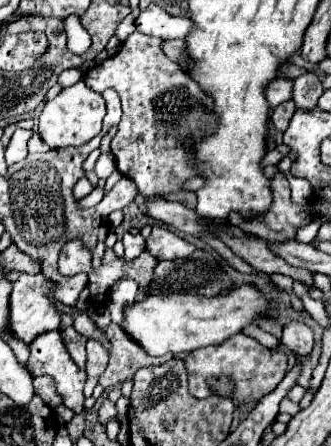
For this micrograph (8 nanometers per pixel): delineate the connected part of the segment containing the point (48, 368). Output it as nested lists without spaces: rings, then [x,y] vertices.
[[[51,330],[47,334],[39,334],[35,342],[31,342],[31,358],[29,370],[35,376],[49,374],[57,382],[57,392],[63,398],[63,404],[71,408],[75,414],[83,410],[83,386],[87,376],[79,374],[79,366],[71,362],[67,348],[63,346],[61,330]]]

